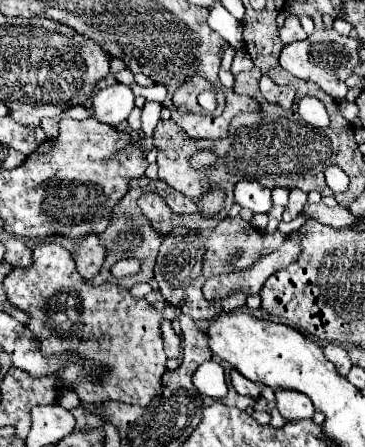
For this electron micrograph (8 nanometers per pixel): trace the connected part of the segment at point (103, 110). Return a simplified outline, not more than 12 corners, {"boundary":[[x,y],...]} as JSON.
{"boundary":[[115,83],[93,97],[95,119],[117,127],[127,119],[133,91]]}

